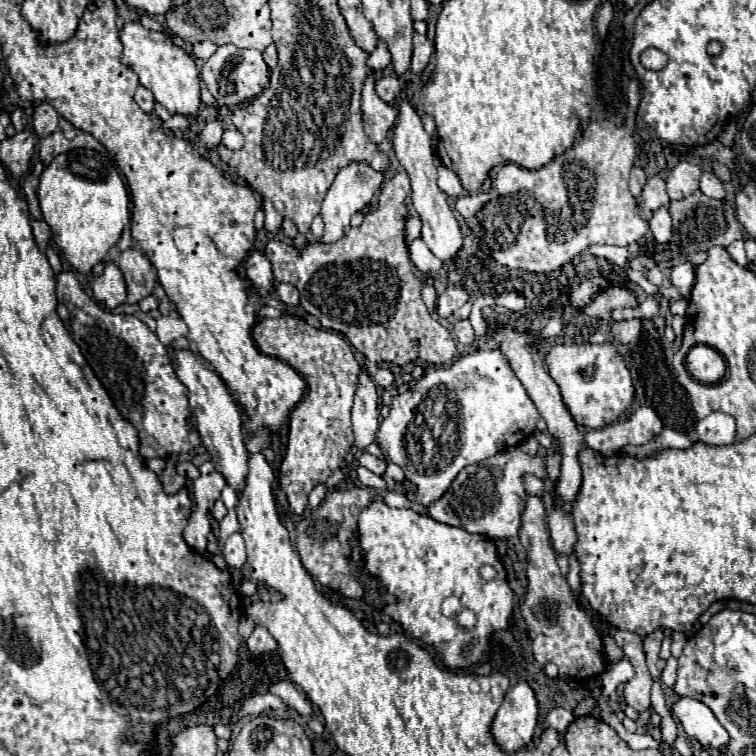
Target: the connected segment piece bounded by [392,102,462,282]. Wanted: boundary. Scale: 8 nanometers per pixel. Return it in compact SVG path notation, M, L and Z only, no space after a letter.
M400 102L400 106L398 106L398 120L396 120L396 126L394 126L392 146L394 146L396 158L406 168L406 172L412 180L412 202L414 202L416 212L422 218L422 240L444 262L444 266L448 270L448 282L458 282L460 274L456 272L454 256L462 246L460 226L458 226L452 210L448 206L448 196L436 184L432 138L426 134L424 126L422 126L422 120L418 116L418 110L412 108L408 102Z

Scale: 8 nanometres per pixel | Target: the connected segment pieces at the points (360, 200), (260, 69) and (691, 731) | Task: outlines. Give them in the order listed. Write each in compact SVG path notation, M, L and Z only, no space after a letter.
M350 162L348 166L344 166L332 186L328 188L324 202L322 202L322 220L324 220L324 236L322 242L336 242L340 240L348 230L350 230L350 218L352 214L360 212L374 196L374 192L380 188L380 184L384 182L384 172L376 172L372 166L368 166L366 162Z
M232 44L218 46L216 52L204 62L200 76L202 76L202 82L208 86L210 94L220 102L220 106L236 106L250 98L256 98L270 82L270 72L262 58L262 52L252 48L242 50Z
M680 698L672 714L682 722L686 734L690 738L696 738L704 748L724 748L728 744L728 732L722 728L722 724L714 718L712 710L694 698Z

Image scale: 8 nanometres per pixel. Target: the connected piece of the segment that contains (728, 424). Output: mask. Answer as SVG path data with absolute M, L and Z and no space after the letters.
M712 412L696 426L698 438L712 446L732 444L736 440L736 420L724 412Z

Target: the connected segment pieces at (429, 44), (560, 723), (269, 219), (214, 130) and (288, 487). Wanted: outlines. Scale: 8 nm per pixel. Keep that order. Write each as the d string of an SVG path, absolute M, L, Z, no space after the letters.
M414 34L414 54L412 54L412 74L422 74L434 54L434 42L422 34Z
M554 708L554 710L550 710L548 716L546 716L546 724L548 724L550 728L558 730L558 732L564 732L564 730L570 726L572 720L574 720L574 716L572 716L572 712L566 710L566 708Z
M264 200L264 214L266 214L266 226L264 226L264 228L266 228L268 232L278 232L284 218L274 210L274 206L272 206L268 200Z
M212 120L212 122L206 122L204 130L200 132L200 144L206 148L206 150L212 150L220 144L222 140L222 120Z
M280 316L274 320L258 320L252 328L252 338L260 352L288 362L306 382L306 394L288 416L288 448L280 466L280 486L288 496L294 514L302 514L308 506L308 494L314 486L342 468L346 454L354 446L350 422L352 398L358 382L358 362L344 336L318 330L302 318Z

